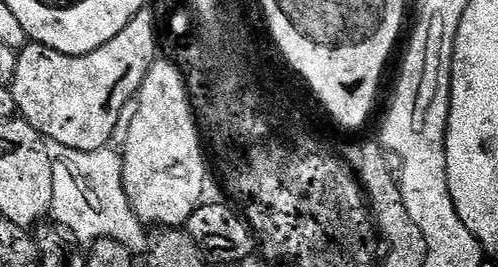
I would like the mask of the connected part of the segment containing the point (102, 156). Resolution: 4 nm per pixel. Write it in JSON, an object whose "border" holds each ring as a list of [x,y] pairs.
{"border":[[[54,142],[48,143],[47,149],[49,162],[53,162],[51,212],[54,219],[73,230],[73,234],[81,242],[100,240],[103,236],[108,236],[129,249],[142,249],[145,244],[145,225],[136,216],[125,194],[120,153],[110,147],[86,152]]]}

